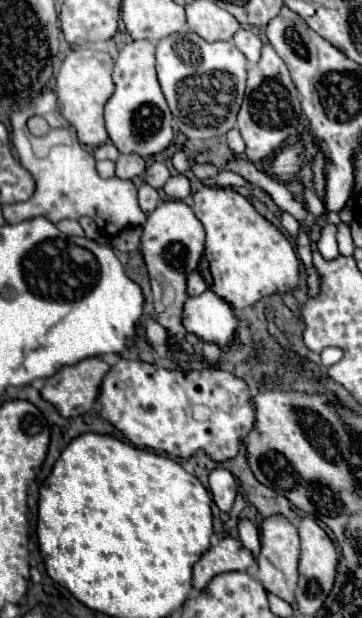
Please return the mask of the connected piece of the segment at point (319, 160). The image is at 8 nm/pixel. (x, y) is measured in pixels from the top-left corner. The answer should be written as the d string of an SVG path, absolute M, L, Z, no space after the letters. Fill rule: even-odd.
M318 152L318 156L314 158L314 186L320 198L324 198L324 156Z

